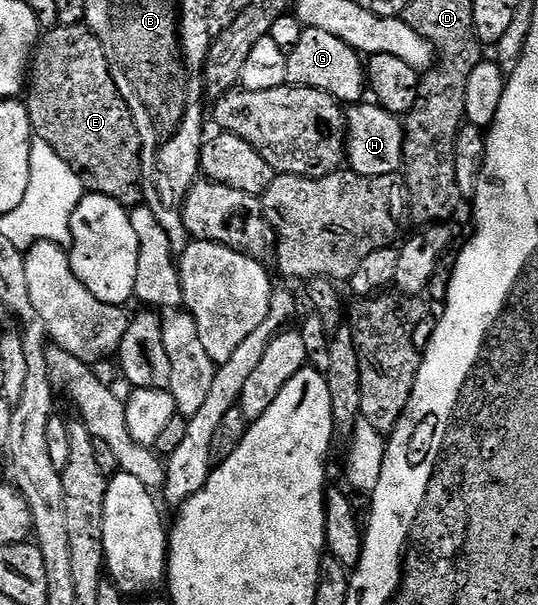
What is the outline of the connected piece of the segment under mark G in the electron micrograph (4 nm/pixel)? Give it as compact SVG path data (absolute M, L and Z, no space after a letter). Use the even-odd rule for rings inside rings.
M308 28L288 54L288 82L293 86L324 90L333 94L341 104L359 104L365 101L366 87L370 81L360 51L330 32Z

